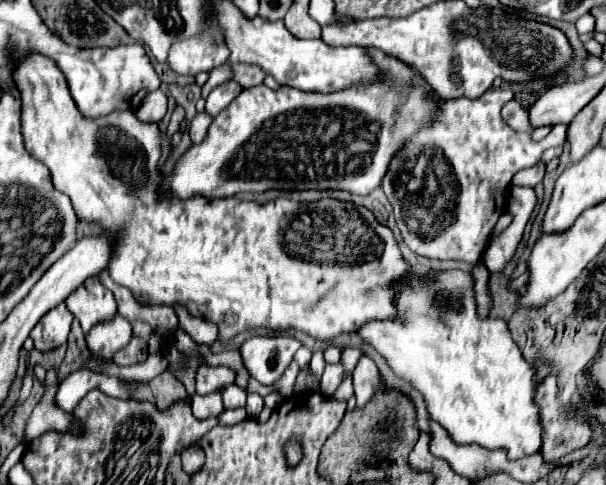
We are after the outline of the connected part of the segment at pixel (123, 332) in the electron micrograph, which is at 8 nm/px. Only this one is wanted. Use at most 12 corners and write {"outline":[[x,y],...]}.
{"outline":[[124,317],[98,323],[86,335],[92,355],[106,361],[132,339]]}

